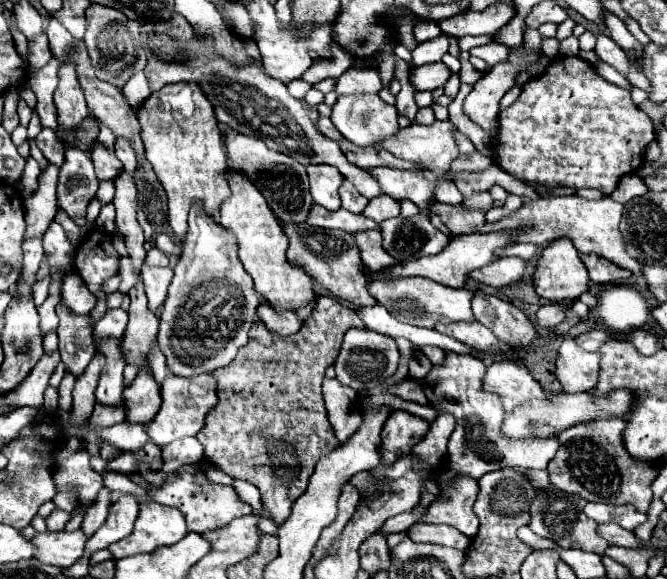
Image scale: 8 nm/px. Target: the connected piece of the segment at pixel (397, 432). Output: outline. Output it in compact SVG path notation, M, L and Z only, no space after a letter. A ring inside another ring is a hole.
M394 410L382 428L382 436L392 436L392 440L388 438L389 440L384 440L382 444L382 462L392 464L398 456L410 454L412 446L426 436L428 428L430 428L430 422L422 420L420 416ZM394 450L399 452L394 452Z

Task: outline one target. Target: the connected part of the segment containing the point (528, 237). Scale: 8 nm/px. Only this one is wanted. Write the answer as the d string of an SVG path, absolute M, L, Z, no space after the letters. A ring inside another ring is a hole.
M556 196L556 198L538 198L530 200L530 204L522 204L516 212L510 216L496 220L496 222L486 222L482 228L476 228L474 232L506 232L506 228L526 228L522 236L518 236L518 242L530 242L530 244L550 244L556 238L570 238L580 254L598 254L606 256L614 264L628 268L632 274L640 276L642 266L638 260L628 256L624 248L624 238L618 230L622 216L622 204L614 202L610 196L604 196L600 200L586 200L580 196Z

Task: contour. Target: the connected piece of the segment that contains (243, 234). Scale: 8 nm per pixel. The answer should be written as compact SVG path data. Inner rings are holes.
M228 166L226 174L228 174L228 184L232 194L220 206L220 224L236 234L240 244L240 250L238 250L240 260L244 264L244 270L254 278L256 292L278 312L296 310L308 304L316 296L314 282L310 276L306 276L306 272L302 272L302 268L290 266L286 258L286 250L288 250L286 234L282 232L280 222L268 208L266 198L258 192L258 188L254 188L254 184L250 184L250 180L246 180L246 176L238 176L234 168Z

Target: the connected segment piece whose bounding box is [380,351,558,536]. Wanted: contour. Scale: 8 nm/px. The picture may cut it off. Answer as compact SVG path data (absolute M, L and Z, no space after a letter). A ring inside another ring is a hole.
M445 351L446 358L440 366L432 366L432 370L424 378L424 394L430 404L434 404L438 410L448 412L456 420L456 428L450 434L448 440L448 466L444 474L430 474L426 478L426 490L422 490L422 500L406 514L398 514L394 518L388 518L382 526L382 534L394 534L394 532L406 532L410 526L414 526L426 508L434 504L434 496L438 496L438 488L442 488L442 480L450 480L450 476L470 476L474 480L480 480L488 472L496 472L502 468L538 468L544 470L548 462L554 458L558 450L558 438L522 438L522 440L508 440L502 438L500 426L504 420L504 408L500 404L500 398L496 394L484 392L482 378L486 372L486 364L472 354L456 354Z

